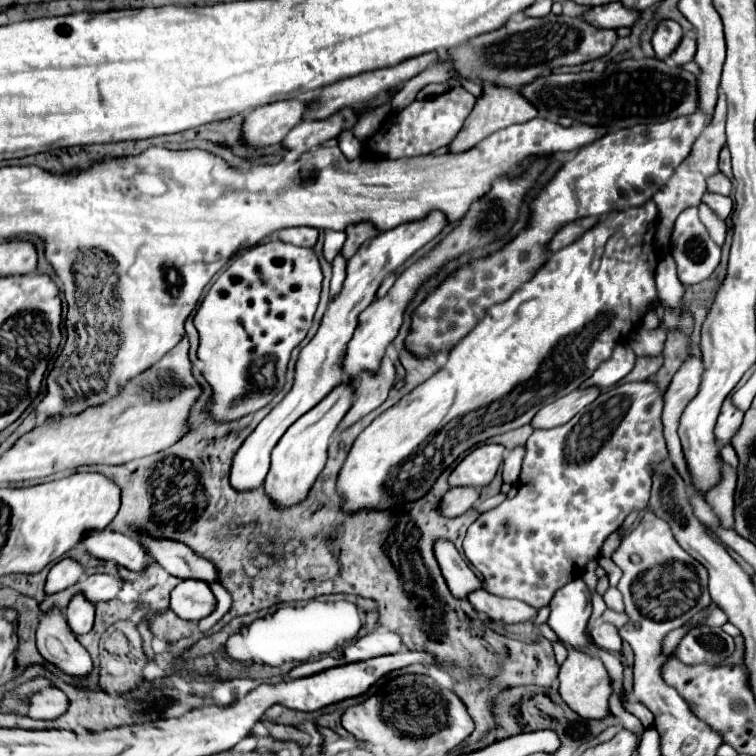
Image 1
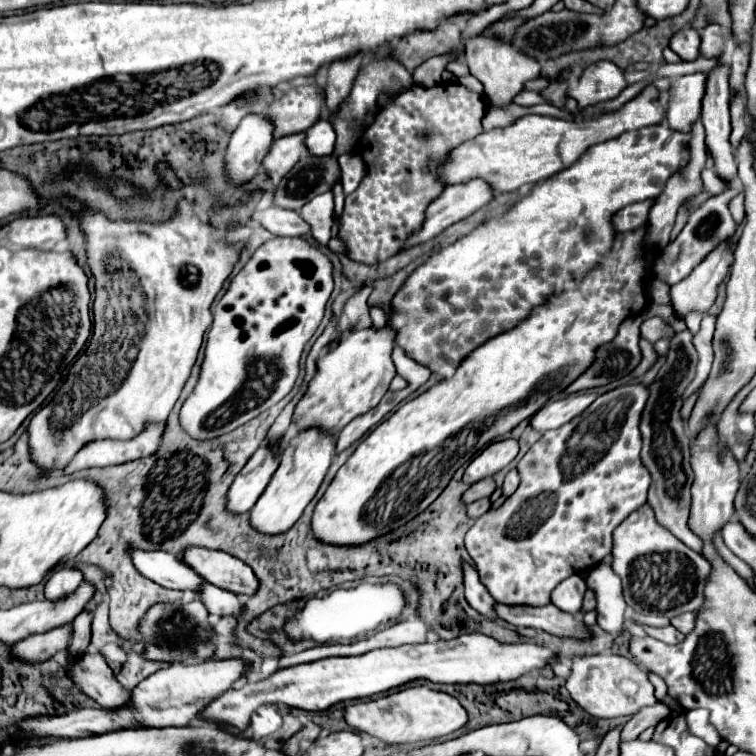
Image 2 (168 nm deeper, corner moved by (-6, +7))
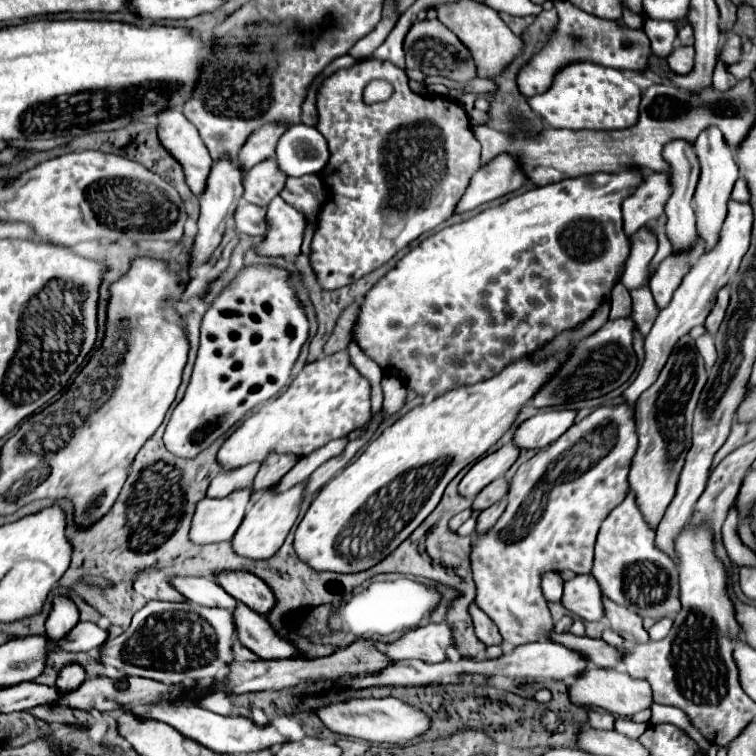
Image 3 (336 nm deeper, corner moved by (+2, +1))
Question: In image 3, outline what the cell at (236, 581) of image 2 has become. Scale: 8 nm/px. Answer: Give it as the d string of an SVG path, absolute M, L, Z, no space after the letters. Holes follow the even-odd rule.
M228 571L228 573L220 573L216 577L216 581L230 593L234 595L234 599L238 599L240 603L248 605L250 609L268 615L274 609L274 593L270 591L270 587L266 587L266 583L262 579L258 579L252 573L246 571Z

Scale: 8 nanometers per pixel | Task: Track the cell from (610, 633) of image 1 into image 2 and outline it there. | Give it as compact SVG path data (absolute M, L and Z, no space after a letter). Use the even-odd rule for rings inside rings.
M596 565L586 577L586 583L590 589L596 591L598 625L612 635L620 635L624 631L624 611L626 611L620 577L610 567Z

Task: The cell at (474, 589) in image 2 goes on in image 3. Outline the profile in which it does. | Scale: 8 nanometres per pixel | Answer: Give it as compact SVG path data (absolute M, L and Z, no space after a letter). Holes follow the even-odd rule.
M472 605L470 607L470 615L474 619L474 627L476 627L476 635L484 645L502 645L504 639L498 633L498 627L494 625L494 621L478 607Z

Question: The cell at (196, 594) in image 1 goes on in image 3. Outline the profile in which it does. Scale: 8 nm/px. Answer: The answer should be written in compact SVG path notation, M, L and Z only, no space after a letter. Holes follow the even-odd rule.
M240 603L232 613L236 619L240 643L260 659L294 659L302 655L292 641L280 637L272 629L270 621L264 615L252 611L244 603Z

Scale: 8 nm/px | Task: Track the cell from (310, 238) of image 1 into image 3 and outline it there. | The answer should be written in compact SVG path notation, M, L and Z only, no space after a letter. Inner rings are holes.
M240 203L238 211L234 213L234 225L240 233L246 235L264 235L264 215L266 209L250 205L250 203Z

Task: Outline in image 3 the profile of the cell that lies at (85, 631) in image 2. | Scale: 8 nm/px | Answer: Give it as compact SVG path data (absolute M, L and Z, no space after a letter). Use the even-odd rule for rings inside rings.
M72 663L72 665L66 665L60 675L58 675L58 681L56 681L56 687L60 693L70 693L74 689L78 689L86 679L86 673L80 665Z

